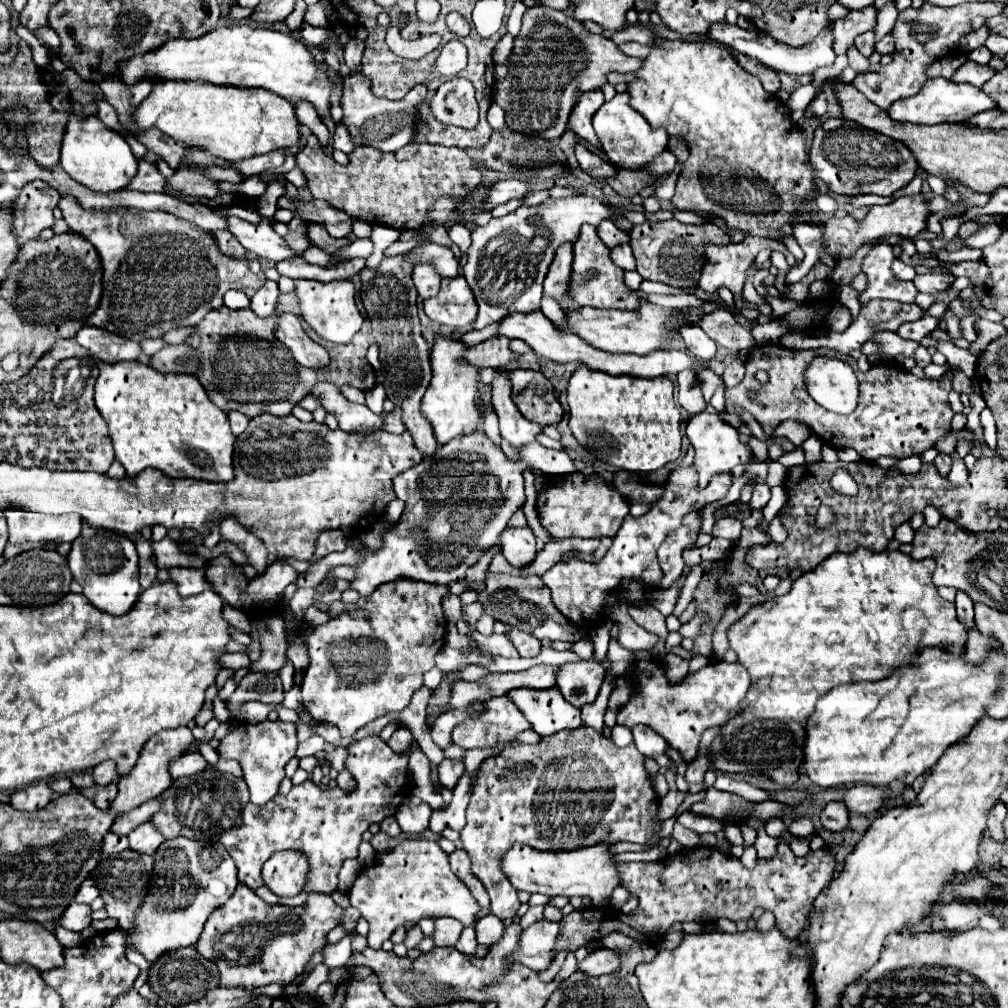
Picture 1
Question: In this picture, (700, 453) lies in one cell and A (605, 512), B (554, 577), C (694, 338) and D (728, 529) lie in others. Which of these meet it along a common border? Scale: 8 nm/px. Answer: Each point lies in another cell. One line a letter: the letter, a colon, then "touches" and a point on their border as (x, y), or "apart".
A: apart
B: touches (710, 479)
C: apart
D: apart

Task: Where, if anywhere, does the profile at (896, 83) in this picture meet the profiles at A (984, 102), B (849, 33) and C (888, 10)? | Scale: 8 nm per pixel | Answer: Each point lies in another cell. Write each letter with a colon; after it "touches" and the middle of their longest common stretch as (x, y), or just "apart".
A: touches (908, 97)
B: apart
C: touches (895, 21)

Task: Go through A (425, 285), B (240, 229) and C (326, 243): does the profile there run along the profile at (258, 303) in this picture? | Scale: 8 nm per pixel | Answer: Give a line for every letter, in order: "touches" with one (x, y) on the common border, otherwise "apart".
A: apart
B: apart
C: apart

